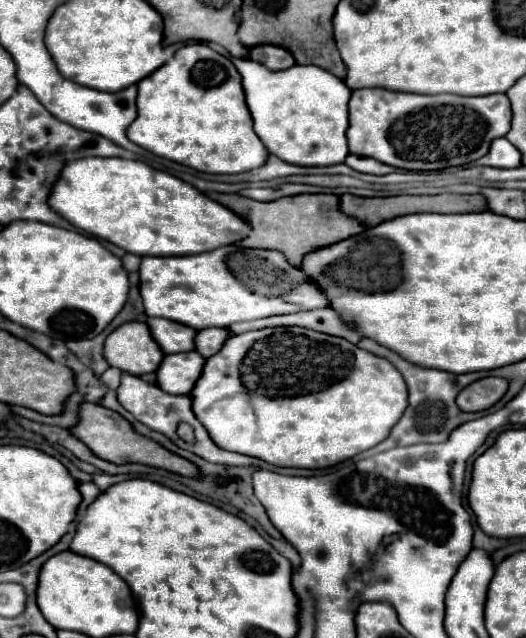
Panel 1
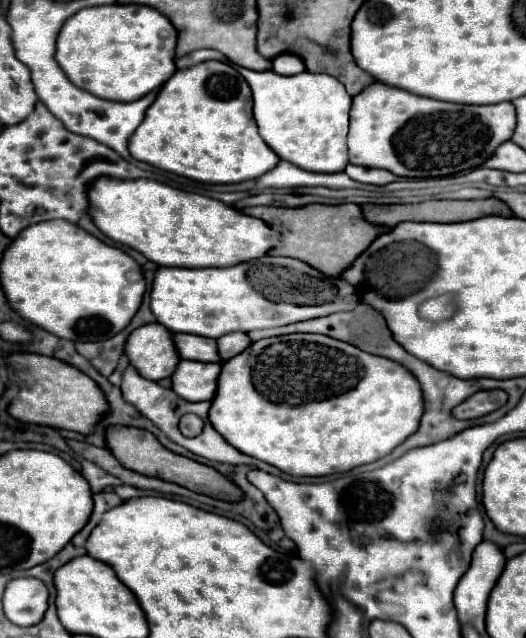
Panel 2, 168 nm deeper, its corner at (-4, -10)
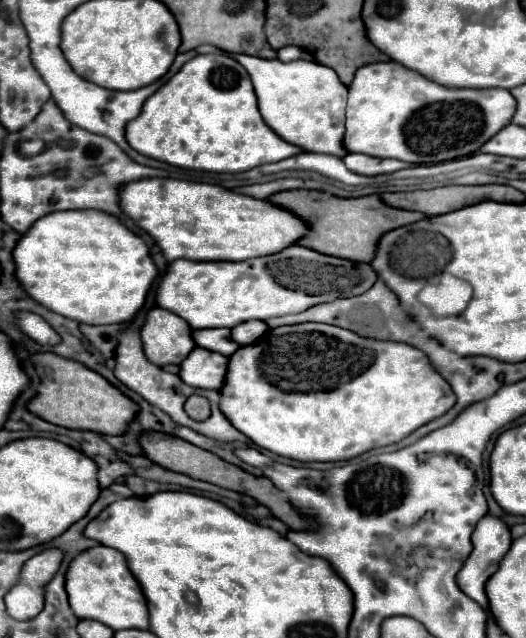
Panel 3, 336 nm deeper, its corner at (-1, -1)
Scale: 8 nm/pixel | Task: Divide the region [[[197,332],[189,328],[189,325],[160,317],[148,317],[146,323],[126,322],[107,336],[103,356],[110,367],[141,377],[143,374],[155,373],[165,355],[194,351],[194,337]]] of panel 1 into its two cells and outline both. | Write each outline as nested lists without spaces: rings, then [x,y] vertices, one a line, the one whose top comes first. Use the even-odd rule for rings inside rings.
[[[148,317],[146,324],[163,354],[172,355],[194,351],[194,337],[198,331],[189,328],[189,325],[160,317]]]
[[[130,321],[107,336],[103,356],[110,367],[141,377],[155,373],[165,354],[153,340],[146,323]]]

